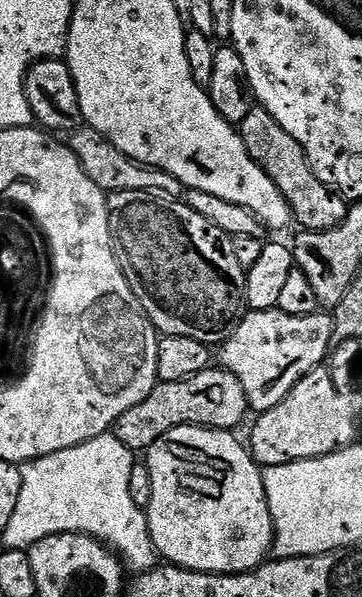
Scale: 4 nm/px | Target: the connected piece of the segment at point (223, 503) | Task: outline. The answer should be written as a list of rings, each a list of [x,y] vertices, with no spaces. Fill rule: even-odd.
[[[181,425],[168,435],[156,439],[156,443],[145,454],[146,469],[150,472],[150,506],[145,506],[146,527],[154,544],[155,554],[163,562],[179,565],[182,569],[191,569],[197,573],[247,573],[258,569],[271,556],[274,548],[274,524],[272,515],[268,511],[268,499],[262,482],[262,469],[254,454],[245,444],[242,445],[234,438],[233,432],[225,429],[202,429],[198,425]]]

